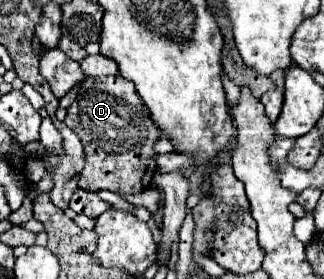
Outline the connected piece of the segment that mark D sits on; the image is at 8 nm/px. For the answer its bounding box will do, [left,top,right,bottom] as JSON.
[64,77,164,195]

